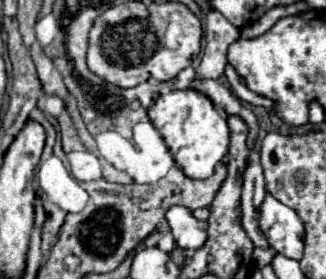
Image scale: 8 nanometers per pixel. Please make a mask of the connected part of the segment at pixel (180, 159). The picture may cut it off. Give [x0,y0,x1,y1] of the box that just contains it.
[149,90,231,178]

